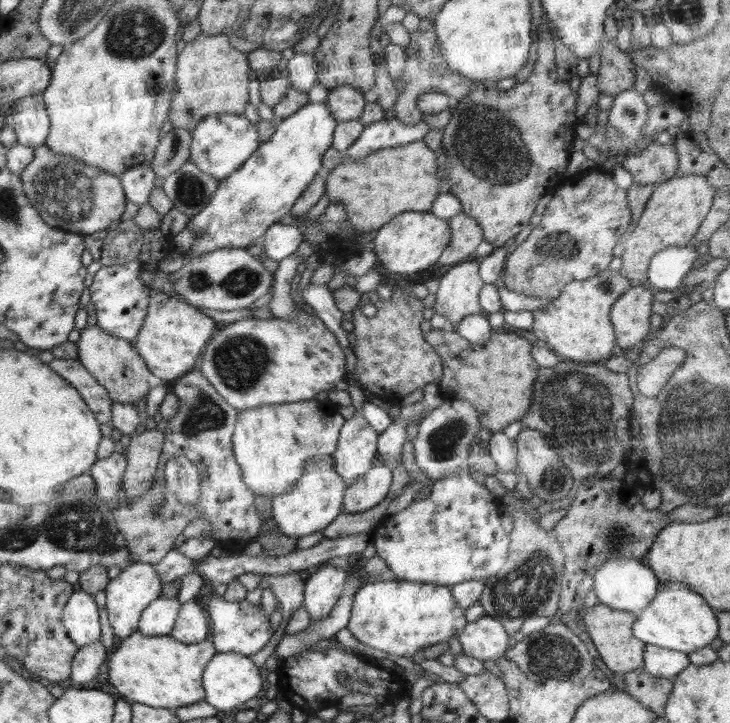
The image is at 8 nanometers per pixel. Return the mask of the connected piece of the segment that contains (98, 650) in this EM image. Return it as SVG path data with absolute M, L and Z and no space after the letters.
M102 641L79 647L75 652L74 664L72 667L72 680L69 685L80 687L98 676L98 668L104 668L108 659L108 652Z

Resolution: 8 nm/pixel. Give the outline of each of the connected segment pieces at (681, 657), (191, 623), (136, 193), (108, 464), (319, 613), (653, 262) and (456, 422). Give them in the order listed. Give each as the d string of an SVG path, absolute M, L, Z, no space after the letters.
M645 644L643 669L655 677L670 678L682 672L691 662L685 652Z
M195 600L181 605L174 628L170 634L180 642L194 644L206 640L208 619L203 612L203 605Z
M139 164L119 174L127 200L138 205L148 202L150 193L155 187L152 182L156 180L151 165Z
M123 453L111 454L108 458L98 460L90 468L92 478L95 480L95 491L98 498L104 501L116 497L122 487L127 458Z
M327 564L305 580L304 606L312 622L326 619L344 590L347 572Z
M688 245L664 248L650 259L645 284L654 295L658 291L680 292L699 256L698 249Z
M464 399L444 400L441 406L420 417L418 435L414 439L416 464L432 480L455 474L465 469L466 460L472 451L472 442L482 426L479 412Z

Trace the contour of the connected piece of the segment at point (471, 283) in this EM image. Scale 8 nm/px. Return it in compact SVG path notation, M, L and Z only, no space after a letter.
M473 257L444 269L440 275L437 297L432 307L434 314L446 317L455 328L460 320L482 312L479 292L485 285L479 276L481 259Z

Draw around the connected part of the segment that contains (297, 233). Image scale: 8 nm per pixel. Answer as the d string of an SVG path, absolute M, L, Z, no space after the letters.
M274 223L264 233L260 244L268 258L280 261L291 256L303 240L303 234L296 225Z

